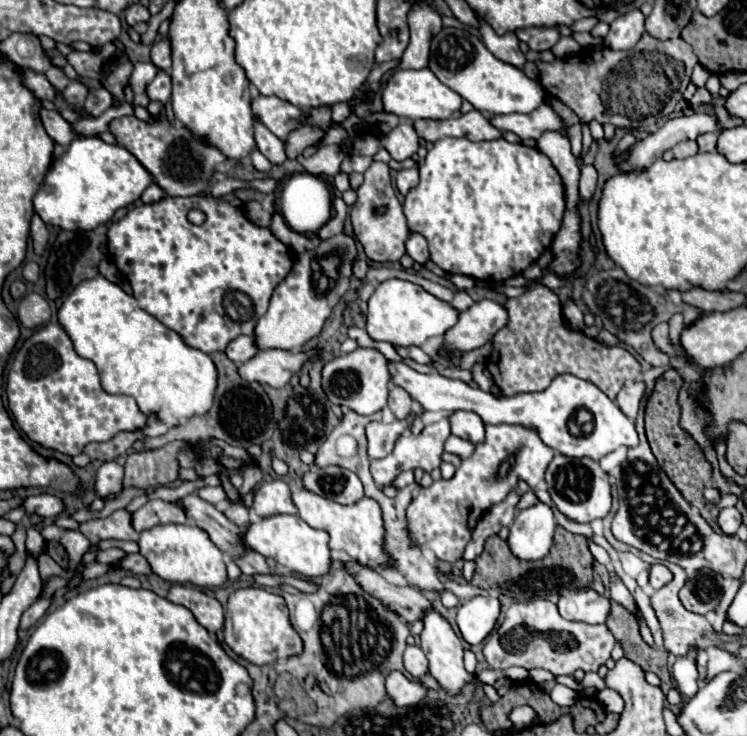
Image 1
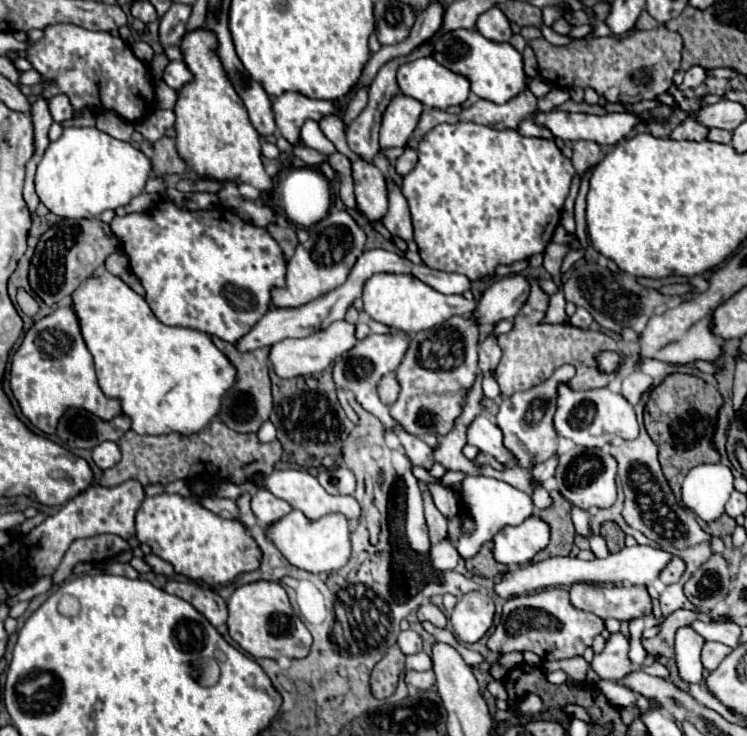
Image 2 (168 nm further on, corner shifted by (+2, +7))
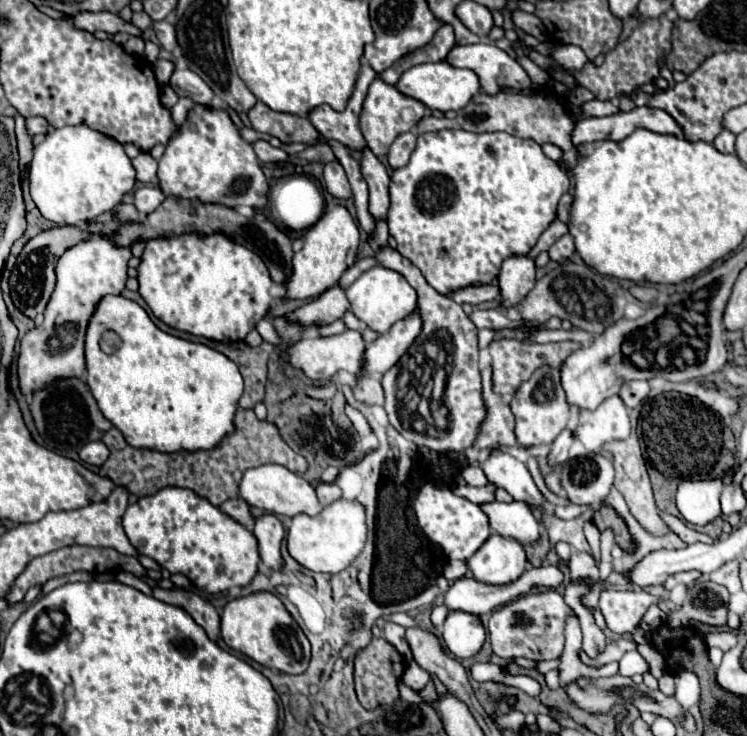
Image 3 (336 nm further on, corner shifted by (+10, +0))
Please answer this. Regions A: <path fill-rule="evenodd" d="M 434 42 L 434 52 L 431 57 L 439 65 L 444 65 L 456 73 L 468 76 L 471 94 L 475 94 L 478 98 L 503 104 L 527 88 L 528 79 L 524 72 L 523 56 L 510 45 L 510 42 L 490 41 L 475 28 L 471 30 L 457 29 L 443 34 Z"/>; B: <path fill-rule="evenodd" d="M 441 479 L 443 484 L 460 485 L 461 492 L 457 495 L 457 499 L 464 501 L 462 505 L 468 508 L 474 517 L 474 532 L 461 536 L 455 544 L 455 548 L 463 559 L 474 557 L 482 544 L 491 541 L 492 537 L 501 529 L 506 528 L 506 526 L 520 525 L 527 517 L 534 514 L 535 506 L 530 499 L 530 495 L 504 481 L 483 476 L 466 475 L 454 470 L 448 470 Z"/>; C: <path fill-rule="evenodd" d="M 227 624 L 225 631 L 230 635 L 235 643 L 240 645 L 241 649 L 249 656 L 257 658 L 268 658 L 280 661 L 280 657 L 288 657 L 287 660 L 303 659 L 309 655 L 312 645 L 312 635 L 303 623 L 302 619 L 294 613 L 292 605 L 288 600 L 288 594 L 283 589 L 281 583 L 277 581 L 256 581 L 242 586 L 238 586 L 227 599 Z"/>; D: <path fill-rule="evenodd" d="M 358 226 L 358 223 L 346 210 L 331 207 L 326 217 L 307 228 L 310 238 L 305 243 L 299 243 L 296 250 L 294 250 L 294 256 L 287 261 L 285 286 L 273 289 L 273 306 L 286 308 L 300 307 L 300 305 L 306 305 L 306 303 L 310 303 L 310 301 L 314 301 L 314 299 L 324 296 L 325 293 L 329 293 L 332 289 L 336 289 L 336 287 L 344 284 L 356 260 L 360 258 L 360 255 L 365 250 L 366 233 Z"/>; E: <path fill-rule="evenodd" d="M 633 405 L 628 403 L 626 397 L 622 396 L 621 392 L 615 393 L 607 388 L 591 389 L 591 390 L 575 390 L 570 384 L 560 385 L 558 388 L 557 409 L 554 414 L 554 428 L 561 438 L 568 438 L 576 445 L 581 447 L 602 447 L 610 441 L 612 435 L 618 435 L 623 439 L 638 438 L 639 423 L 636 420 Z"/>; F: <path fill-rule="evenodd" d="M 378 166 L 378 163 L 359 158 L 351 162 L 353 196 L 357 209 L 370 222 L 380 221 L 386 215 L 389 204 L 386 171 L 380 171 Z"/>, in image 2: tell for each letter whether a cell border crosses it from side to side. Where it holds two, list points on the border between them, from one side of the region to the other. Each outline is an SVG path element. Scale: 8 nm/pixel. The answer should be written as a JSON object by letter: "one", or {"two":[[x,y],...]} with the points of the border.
{"A":"one","B":"one","C":"one","D":"one","E":"one","F":"one"}

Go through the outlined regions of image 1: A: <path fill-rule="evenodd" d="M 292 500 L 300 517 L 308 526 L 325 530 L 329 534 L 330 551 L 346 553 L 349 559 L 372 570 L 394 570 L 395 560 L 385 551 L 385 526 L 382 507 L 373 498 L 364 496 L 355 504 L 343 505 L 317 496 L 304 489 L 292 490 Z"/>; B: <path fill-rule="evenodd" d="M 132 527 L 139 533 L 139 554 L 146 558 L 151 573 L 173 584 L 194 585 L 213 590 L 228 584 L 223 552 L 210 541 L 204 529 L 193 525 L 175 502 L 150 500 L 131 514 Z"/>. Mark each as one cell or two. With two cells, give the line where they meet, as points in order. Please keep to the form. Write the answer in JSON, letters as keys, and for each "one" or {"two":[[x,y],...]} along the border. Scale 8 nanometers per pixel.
{"A":"one","B":{"two":[[190,523],[163,523],[144,529],[139,533]]}}

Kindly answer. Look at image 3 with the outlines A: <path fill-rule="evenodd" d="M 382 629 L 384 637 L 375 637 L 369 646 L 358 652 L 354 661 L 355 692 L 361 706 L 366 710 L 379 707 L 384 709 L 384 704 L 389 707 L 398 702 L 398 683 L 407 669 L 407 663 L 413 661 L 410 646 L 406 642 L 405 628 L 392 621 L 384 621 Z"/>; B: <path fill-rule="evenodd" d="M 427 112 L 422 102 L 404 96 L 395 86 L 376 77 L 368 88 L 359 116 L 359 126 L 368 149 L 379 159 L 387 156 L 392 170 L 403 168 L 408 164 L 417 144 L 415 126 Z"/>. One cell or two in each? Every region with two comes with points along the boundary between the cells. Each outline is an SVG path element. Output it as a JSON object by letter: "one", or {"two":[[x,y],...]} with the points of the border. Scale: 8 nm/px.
{"A":{"two":[[382,637],[395,649],[407,662]]},"B":{"two":[[414,132],[411,130],[402,133],[389,146],[387,155]]}}

